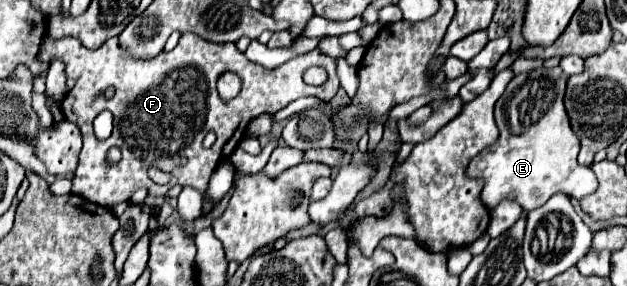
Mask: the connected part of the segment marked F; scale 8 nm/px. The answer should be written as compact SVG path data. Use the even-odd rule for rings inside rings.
M184 33L170 53L162 51L152 59L136 59L128 55L118 37L108 39L108 43L104 43L98 51L86 49L79 39L73 37L46 37L42 41L40 59L62 59L66 75L76 79L76 87L70 89L60 103L64 117L80 127L84 139L80 163L72 181L72 193L106 209L130 199L130 195L140 187L146 187L148 193L156 197L166 197L166 191L174 185L190 185L200 193L206 191L210 175L222 159L230 157L254 117L262 113L276 113L298 97L318 97L322 103L328 103L340 87L336 61L320 49L298 55L276 69L266 69L248 61L236 45L216 45L204 41L196 33ZM312 65L324 67L328 73L326 83L320 87L312 87L302 81L304 69ZM224 71L238 73L244 87L242 97L234 97L226 103L220 101L216 91L216 79ZM108 87L114 87L112 99L104 97ZM104 109L114 115L114 129L106 141L98 141L92 121ZM210 129L214 129L218 139L210 149L204 149L202 139ZM110 147L120 147L122 159L118 163L108 163ZM180 157L186 157L184 165L178 165ZM148 167L158 167L160 171L170 173L170 183L156 185L150 181Z

